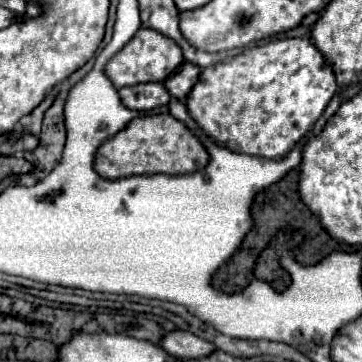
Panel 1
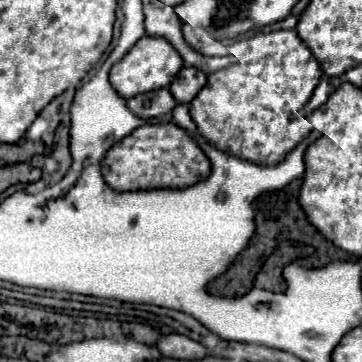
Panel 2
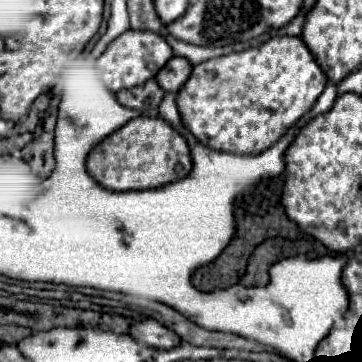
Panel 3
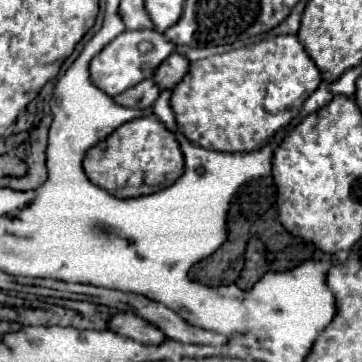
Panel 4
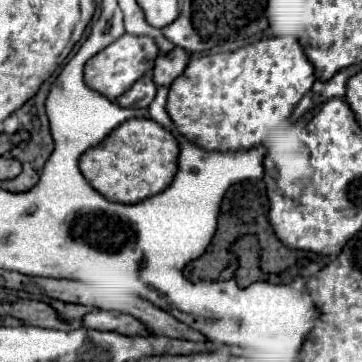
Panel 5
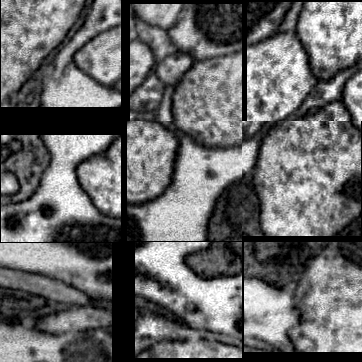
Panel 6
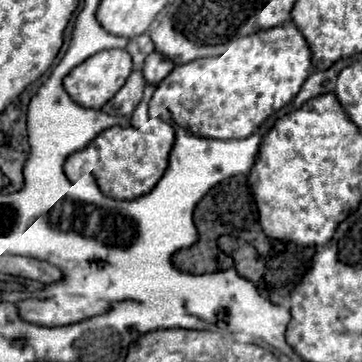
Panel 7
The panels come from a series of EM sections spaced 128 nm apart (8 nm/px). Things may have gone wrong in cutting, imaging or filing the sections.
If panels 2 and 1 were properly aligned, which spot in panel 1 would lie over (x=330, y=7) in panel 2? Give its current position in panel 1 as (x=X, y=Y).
(x=339, y=14)

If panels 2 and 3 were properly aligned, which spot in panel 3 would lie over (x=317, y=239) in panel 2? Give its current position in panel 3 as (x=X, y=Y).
(x=308, y=232)

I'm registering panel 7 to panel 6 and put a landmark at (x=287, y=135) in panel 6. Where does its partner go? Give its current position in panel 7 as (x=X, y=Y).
(x=297, y=133)

